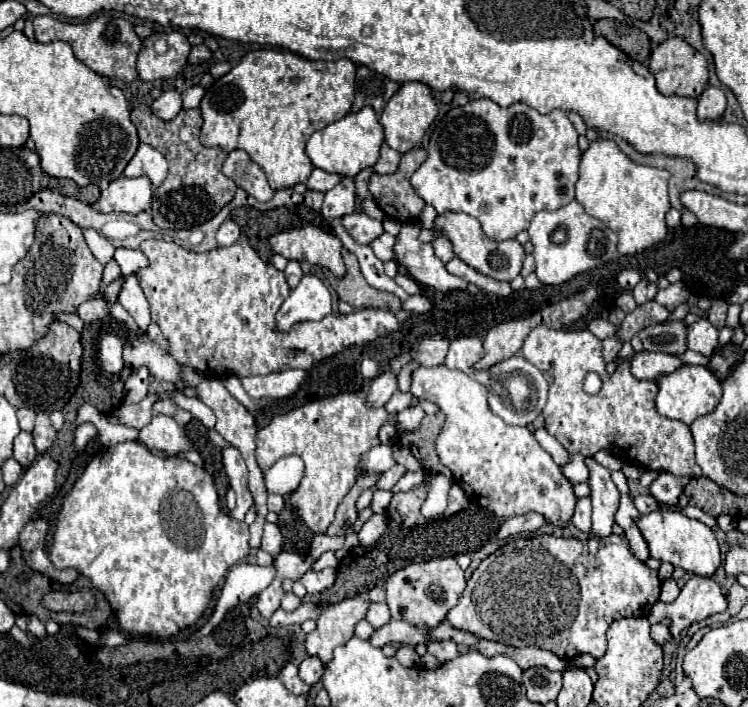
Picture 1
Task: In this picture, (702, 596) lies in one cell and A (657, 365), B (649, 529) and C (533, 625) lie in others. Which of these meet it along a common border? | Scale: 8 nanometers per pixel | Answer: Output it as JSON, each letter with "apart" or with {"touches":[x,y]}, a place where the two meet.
{"A":"apart","B":{"touches":[699,575]},"C":{"touches":[650,608]}}

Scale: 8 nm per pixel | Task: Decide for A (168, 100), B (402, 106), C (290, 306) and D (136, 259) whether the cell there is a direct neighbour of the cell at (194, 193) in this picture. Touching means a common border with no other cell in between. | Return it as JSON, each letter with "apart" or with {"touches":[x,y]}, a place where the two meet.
{"A":{"touches":[162,118]},"B":"apart","C":"apart","D":"apart"}

